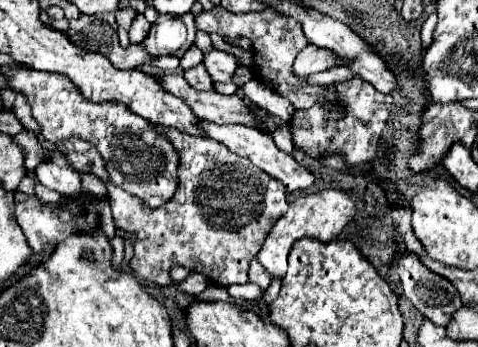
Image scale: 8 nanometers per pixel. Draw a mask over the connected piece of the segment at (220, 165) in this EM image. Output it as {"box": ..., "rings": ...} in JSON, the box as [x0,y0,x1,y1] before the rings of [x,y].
{"box":[104,125,288,287],"rings":[[[154,125],[154,129],[158,129],[164,137],[170,137],[170,143],[174,145],[174,149],[178,149],[178,155],[182,161],[182,165],[178,165],[178,193],[174,193],[174,197],[166,205],[152,209],[146,203],[142,203],[138,197],[128,197],[128,193],[116,187],[112,181],[104,181],[116,227],[120,231],[136,233],[134,257],[130,261],[132,271],[158,285],[174,283],[170,277],[170,269],[174,265],[202,273],[212,283],[224,285],[224,287],[232,283],[248,283],[250,259],[260,251],[272,225],[288,209],[284,185],[272,179],[270,175],[262,173],[262,169],[258,169],[248,159],[230,153],[222,143],[214,139],[178,133],[178,129],[166,129],[162,125]]]}

